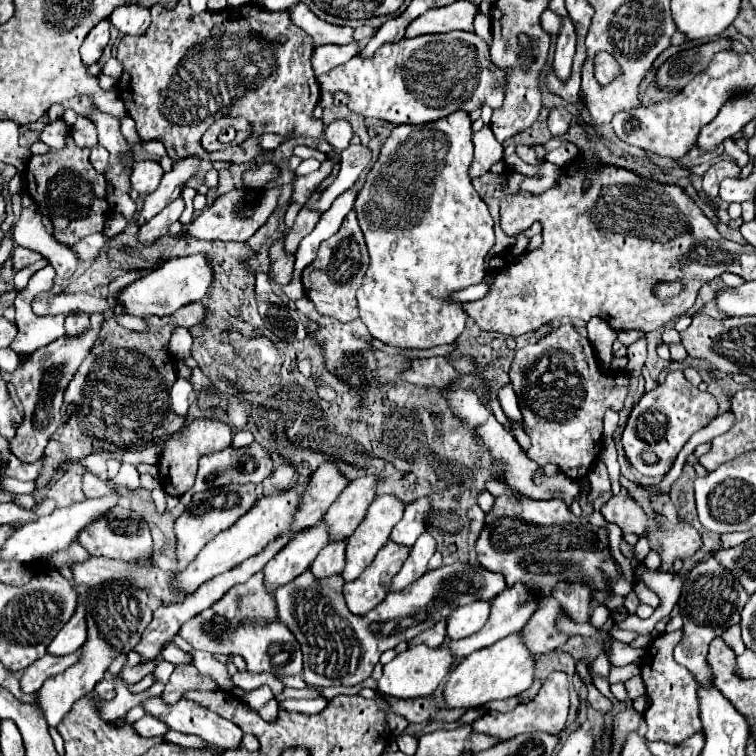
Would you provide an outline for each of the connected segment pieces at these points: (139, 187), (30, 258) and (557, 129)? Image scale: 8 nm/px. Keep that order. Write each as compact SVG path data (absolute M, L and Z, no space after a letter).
M152 160L134 162L132 178L130 178L132 180L132 188L138 194L146 196L146 194L150 194L150 192L154 192L158 188L162 176L164 176L164 170L162 170L162 166L158 162L152 162Z
M16 248L16 252L14 252L14 270L18 272L24 266L40 262L40 260L42 260L42 256L38 252L32 252L32 250L26 250L26 248Z
M562 106L550 108L550 112L548 112L548 128L550 128L552 136L566 134L566 130L570 128L570 120L572 120L572 114L566 108L562 108Z

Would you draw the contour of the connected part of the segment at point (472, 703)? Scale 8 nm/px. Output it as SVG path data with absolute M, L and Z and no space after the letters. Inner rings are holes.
M510 634L496 644L482 648L470 656L466 656L448 676L444 684L444 702L446 708L480 708L492 700L504 700L510 696L520 696L530 688L534 680L534 658L530 650L524 646L520 634Z

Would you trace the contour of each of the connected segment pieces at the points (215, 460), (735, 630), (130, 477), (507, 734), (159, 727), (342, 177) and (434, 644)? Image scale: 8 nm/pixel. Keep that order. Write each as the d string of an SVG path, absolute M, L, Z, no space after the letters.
M252 442L250 446L244 446L244 448L232 448L230 446L226 450L220 450L218 454L202 456L200 462L198 462L198 476L196 476L196 482L194 482L194 490L182 494L180 502L188 506L190 498L196 492L204 492L204 490L210 490L210 488L216 488L216 486L224 486L224 484L246 484L246 482L262 484L262 480L270 476L272 468L274 466L272 466L270 454L258 442Z
M732 626L730 630L726 630L722 634L722 640L734 650L734 654L738 654L738 650L746 650L742 644L742 638L740 638L740 626Z
M122 464L116 478L112 478L112 484L128 488L128 490L140 490L142 488L139 473L136 472L136 468L132 464Z
M552 672L544 680L544 684L542 684L542 688L540 688L540 692L536 694L534 700L530 700L528 704L518 704L516 710L512 710L508 714L486 712L472 726L474 726L474 730L478 730L482 734L496 736L500 740L510 740L510 738L524 734L524 732L558 734L564 728L566 718L568 718L568 678L566 678L564 672Z
M142 716L138 722L134 722L134 730L138 730L138 734L142 734L144 738L152 738L152 736L164 736L168 732L166 724L162 724L158 718L154 716Z
M358 144L358 146L348 146L348 148L342 152L338 178L336 178L326 190L322 190L320 198L318 198L314 204L310 204L310 210L320 212L320 214L326 212L326 210L332 206L334 198L338 198L342 192L346 192L346 190L358 180L360 172L370 164L370 158L372 158L372 154L370 154L370 150L368 150L368 146L362 146L362 144Z
M439 621L438 624L434 624L430 630L422 632L420 636L416 636L412 642L414 644L424 644L424 646L430 646L430 648L438 648L446 638L446 621Z

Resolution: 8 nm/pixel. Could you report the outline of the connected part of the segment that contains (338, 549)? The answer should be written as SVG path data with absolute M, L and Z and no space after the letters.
M330 542L324 546L310 566L314 578L328 578L344 570L344 542Z

